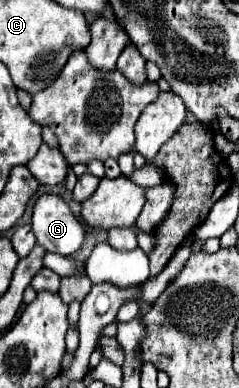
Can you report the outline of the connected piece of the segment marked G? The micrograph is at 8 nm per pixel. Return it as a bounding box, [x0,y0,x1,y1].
[33,195,85,255]

